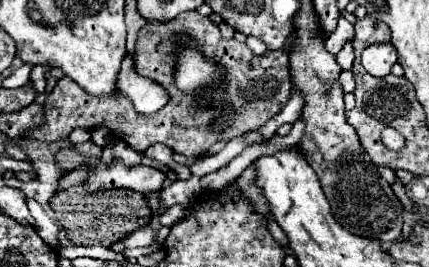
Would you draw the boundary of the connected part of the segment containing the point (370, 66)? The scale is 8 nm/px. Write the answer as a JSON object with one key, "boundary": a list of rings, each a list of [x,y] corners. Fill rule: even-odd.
{"boundary":[[[392,43],[370,45],[366,51],[362,51],[362,65],[374,77],[390,75],[390,69],[396,63],[396,59],[398,57],[396,57]]]}

